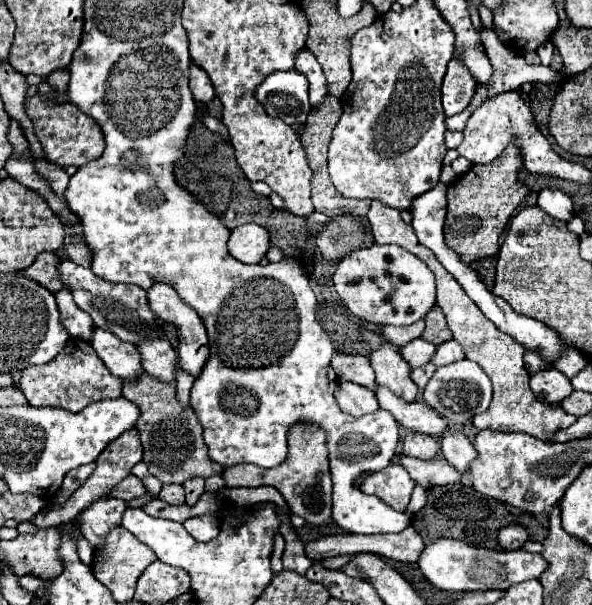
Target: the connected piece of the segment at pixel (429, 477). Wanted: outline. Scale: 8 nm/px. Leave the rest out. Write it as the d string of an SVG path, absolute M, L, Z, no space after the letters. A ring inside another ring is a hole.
M400 454L400 464L424 488L438 486L438 484L456 484L456 482L466 484L466 476L462 476L460 472L456 472L444 458L424 462L424 460L410 458L410 456L406 458L404 454Z

